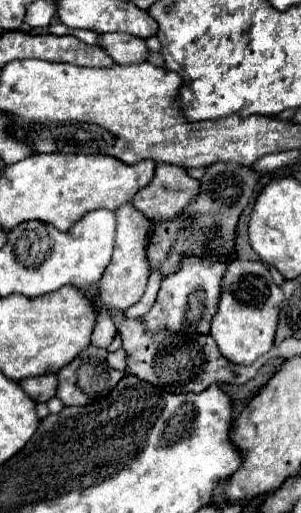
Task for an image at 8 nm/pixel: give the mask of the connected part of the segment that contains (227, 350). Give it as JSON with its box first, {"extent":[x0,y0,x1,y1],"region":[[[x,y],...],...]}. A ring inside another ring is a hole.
{"extent":[211,260,283,364],"region":[[[245,260],[231,262],[221,282],[219,308],[211,324],[211,336],[215,338],[219,352],[235,364],[253,364],[259,356],[269,352],[275,342],[281,302],[283,292],[273,282],[269,268],[265,264]]]}

